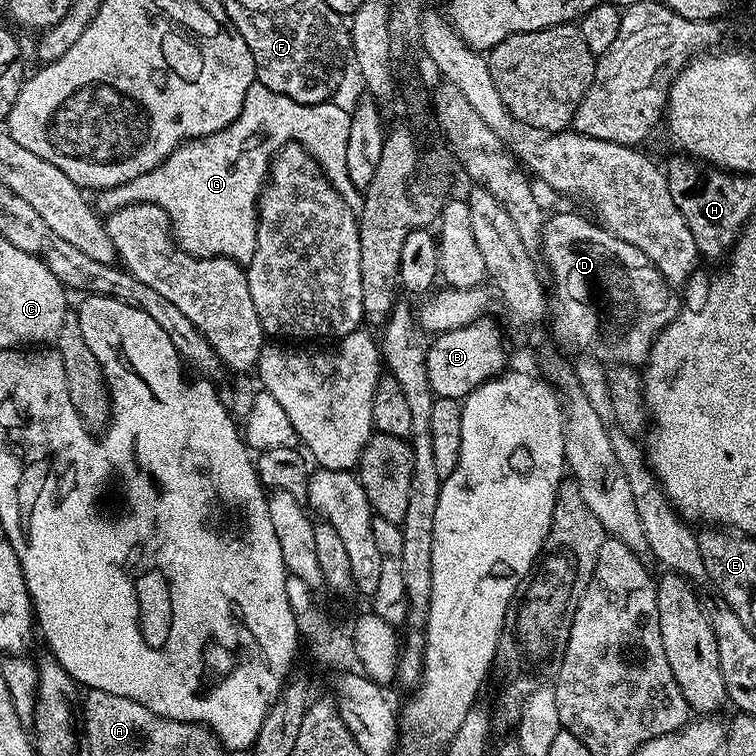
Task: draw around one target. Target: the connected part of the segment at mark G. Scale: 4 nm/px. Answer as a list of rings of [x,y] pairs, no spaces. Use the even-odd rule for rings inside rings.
[[[258,82],[254,83],[244,98],[238,118],[226,125],[221,132],[187,141],[175,148],[158,166],[154,166],[154,170],[122,186],[103,189],[97,195],[100,197],[95,197],[95,207],[107,214],[116,212],[127,204],[156,204],[168,215],[172,238],[183,252],[192,256],[225,256],[246,266],[252,260],[256,245],[256,205],[260,189],[266,183],[266,173],[273,156],[285,144],[295,141],[304,145],[304,149],[312,153],[313,158],[320,163],[325,176],[340,191],[340,195],[349,202],[357,199],[358,190],[346,174],[346,137],[350,135],[352,117],[347,107],[344,109],[336,103],[299,104],[282,94],[274,94],[274,90]]]

